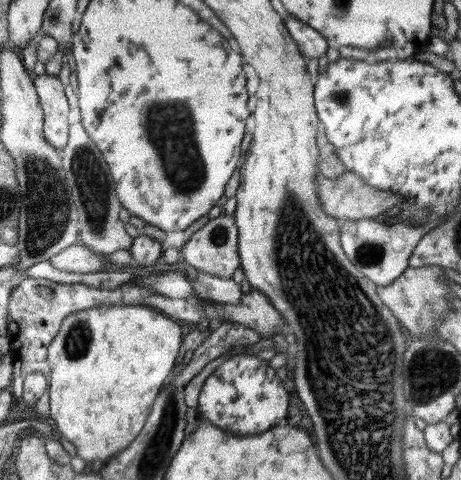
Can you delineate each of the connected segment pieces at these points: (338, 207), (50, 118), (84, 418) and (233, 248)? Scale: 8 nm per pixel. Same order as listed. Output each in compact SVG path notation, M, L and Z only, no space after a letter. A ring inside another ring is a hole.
M350 171L344 172L336 179L330 179L330 177L318 173L316 175L316 194L318 194L318 200L322 204L322 210L337 221L375 218L382 212L393 212L396 204L404 201L404 198L400 198L398 194L376 190L376 188L368 186L358 174Z
M48 74L33 77L33 83L44 113L43 133L50 146L61 150L68 144L70 105L64 86L56 76Z
M100 304L64 319L47 352L51 424L73 454L87 462L106 462L140 434L184 337L176 321L157 309L134 304Z
M219 215L210 219L202 228L194 232L189 240L182 246L184 260L197 271L212 274L218 278L232 278L241 261L237 251L238 230L234 216Z

